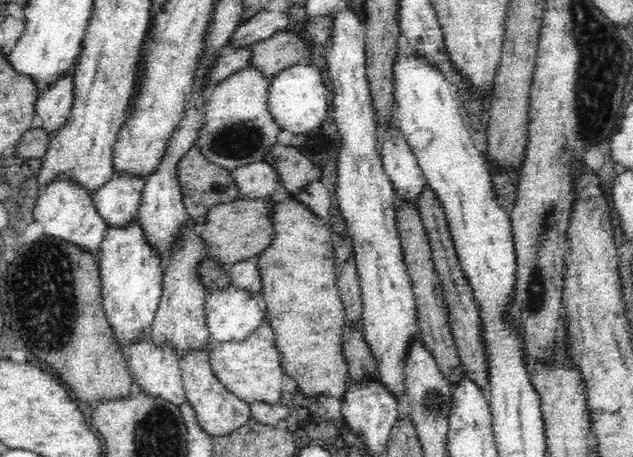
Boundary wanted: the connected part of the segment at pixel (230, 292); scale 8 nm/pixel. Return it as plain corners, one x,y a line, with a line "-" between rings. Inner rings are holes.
230,283
227,287
216,288
208,293
205,299
205,308
209,338
215,344
230,339
246,339
264,319
266,301
264,301
264,292
250,292
246,288
236,287
236,285

